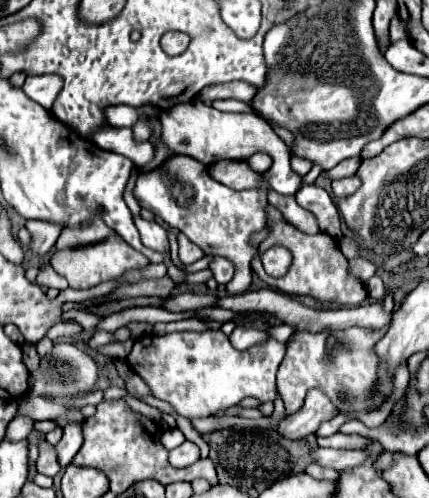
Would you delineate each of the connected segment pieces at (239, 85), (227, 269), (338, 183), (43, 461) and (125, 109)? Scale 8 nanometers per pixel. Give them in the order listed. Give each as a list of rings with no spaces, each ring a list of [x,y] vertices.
[[[228,82],[228,84],[218,84],[218,86],[208,86],[200,92],[200,100],[224,100],[224,98],[238,98],[242,102],[252,102],[256,96],[256,88],[248,82]]]
[[[212,256],[212,262],[210,262],[210,270],[216,278],[218,284],[228,284],[234,276],[234,264],[228,262],[224,256]]]
[[[348,176],[348,178],[340,178],[340,180],[332,180],[332,192],[334,196],[350,196],[358,190],[360,186],[360,178],[358,176]]]
[[[44,440],[44,442],[40,442],[38,450],[40,450],[40,456],[38,456],[38,460],[36,460],[38,472],[42,472],[42,474],[46,474],[46,476],[56,476],[58,470],[60,470],[60,464],[58,464],[58,460],[56,460],[56,450],[54,450],[54,446]]]
[[[127,105],[108,107],[108,123],[115,128],[132,127],[136,118],[140,118],[142,110]]]

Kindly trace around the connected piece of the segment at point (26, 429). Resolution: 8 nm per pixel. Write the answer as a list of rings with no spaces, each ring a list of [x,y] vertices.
[[[16,414],[14,420],[8,424],[8,430],[6,430],[4,440],[8,440],[8,442],[20,442],[20,440],[26,440],[28,434],[30,434],[30,430],[32,430],[32,424],[34,424],[32,418],[22,416],[22,414]]]

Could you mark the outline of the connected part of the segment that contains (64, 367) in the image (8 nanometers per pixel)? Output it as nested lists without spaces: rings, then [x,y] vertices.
[[[60,342],[54,346],[50,360],[46,356],[40,362],[40,368],[30,374],[30,394],[36,394],[36,396],[76,396],[76,394],[92,390],[96,376],[98,376],[96,362],[86,352],[82,352],[74,344]]]

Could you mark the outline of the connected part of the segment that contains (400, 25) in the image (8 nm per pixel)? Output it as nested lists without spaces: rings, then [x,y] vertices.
[[[396,16],[396,18],[392,18],[392,22],[390,22],[390,40],[396,42],[396,40],[400,40],[400,38],[406,38],[406,32],[404,32],[404,22]]]

